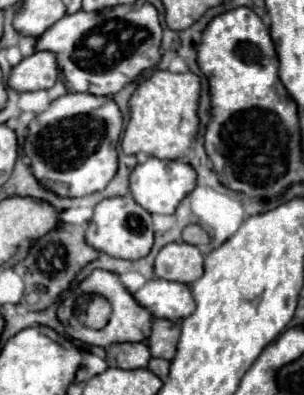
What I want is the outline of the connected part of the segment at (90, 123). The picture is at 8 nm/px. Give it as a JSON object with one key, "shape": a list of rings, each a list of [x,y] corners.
{"shape":[[[68,92],[38,114],[24,142],[32,172],[42,186],[60,196],[86,196],[104,190],[118,170],[118,138],[122,132],[122,112],[112,96]]]}

